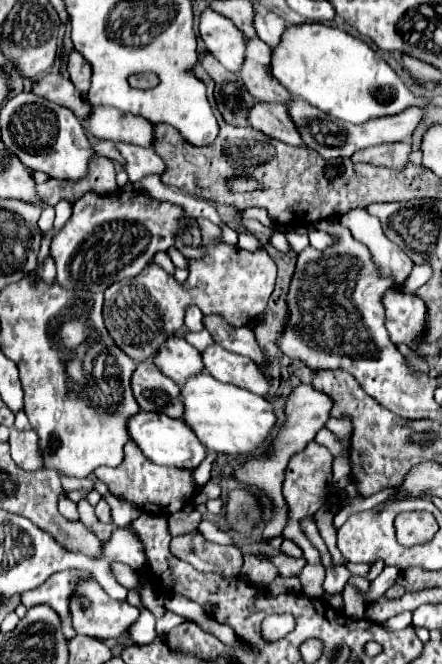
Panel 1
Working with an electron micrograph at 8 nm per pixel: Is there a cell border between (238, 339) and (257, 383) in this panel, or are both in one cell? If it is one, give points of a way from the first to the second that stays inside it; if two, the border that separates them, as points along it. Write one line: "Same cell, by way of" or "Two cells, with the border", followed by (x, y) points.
Two cells, with the border (216, 344), (221, 345), (232, 353), (253, 359), (264, 369)

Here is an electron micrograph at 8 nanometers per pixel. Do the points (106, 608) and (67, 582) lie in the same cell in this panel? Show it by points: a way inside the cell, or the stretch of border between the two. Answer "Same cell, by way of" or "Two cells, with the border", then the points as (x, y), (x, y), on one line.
Two cells, with the border (78, 634), (72, 625), (69, 604), (72, 597), (76, 594), (79, 584), (87, 580), (93, 580)

